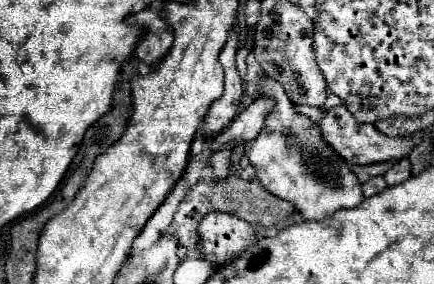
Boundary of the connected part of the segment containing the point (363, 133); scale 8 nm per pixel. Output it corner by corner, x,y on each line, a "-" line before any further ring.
337,106
331,108
325,118
321,122
317,122
323,140
349,164
377,164
377,162
389,162
389,160
401,160
407,158
407,154
413,148
413,138
399,138
399,140
391,140
389,136
383,136
377,132
377,128
371,124
357,124
355,118
351,118
351,112
347,112
347,108

